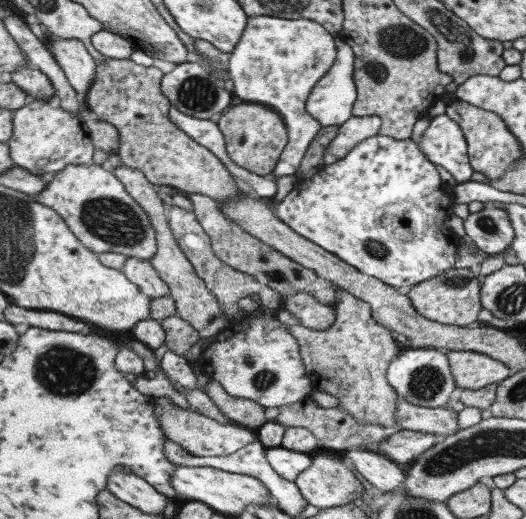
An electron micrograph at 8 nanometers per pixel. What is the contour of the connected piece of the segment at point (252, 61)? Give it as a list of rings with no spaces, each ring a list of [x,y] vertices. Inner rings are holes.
[[[248,16],[240,39],[229,53],[227,73],[233,82],[230,94],[236,95],[242,102],[272,109],[283,121],[287,142],[275,163],[272,178],[295,173],[308,144],[321,128],[306,113],[305,101],[336,57],[334,37],[316,22],[303,18],[284,20],[278,17]]]

